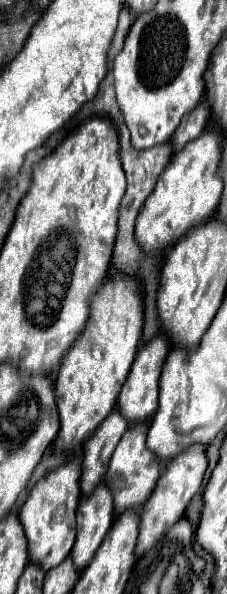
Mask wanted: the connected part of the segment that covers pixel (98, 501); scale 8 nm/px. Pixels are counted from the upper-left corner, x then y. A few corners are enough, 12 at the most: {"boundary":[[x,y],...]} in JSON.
{"boundary":[[104,483],[76,509],[78,533],[70,557],[80,571],[114,521]]}

